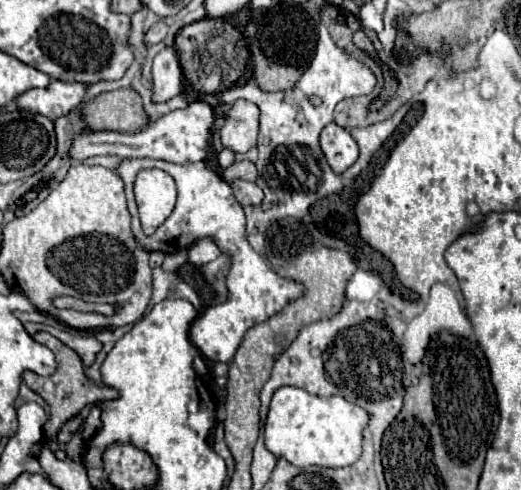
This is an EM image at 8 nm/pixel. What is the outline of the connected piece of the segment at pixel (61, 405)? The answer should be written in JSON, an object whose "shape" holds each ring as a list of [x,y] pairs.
{"shape":[[[34,333],[32,335],[34,341],[46,345],[54,355],[56,355],[56,363],[58,363],[58,369],[54,375],[50,377],[40,377],[40,375],[34,375],[30,371],[26,371],[24,375],[24,383],[36,391],[50,407],[50,419],[48,423],[44,425],[44,435],[46,439],[54,439],[54,435],[60,431],[60,427],[70,419],[74,417],[76,413],[80,413],[86,405],[92,405],[92,403],[102,403],[102,401],[108,401],[108,399],[116,399],[118,397],[118,391],[110,389],[110,387],[98,387],[94,381],[90,381],[86,375],[84,375],[84,367],[82,367],[82,361],[80,357],[76,355],[76,351],[72,351],[70,347],[66,347],[62,341],[58,341],[56,337],[52,337],[50,333]]]}

